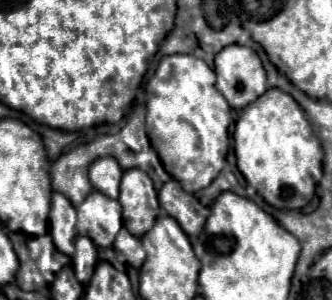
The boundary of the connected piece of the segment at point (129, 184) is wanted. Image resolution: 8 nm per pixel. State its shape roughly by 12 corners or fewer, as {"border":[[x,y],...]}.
{"border":[[141,169],[123,173],[123,225],[135,237],[159,215],[158,192]]}

